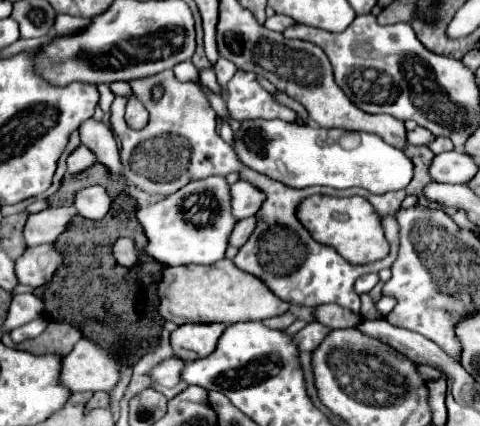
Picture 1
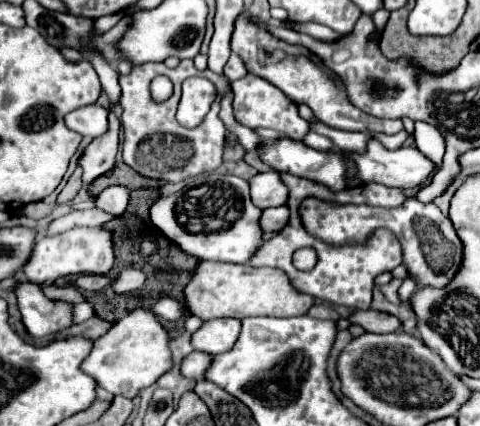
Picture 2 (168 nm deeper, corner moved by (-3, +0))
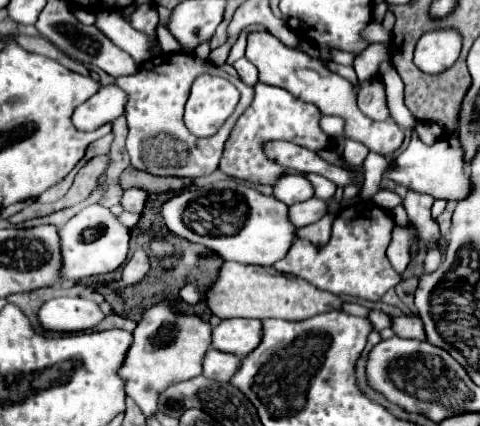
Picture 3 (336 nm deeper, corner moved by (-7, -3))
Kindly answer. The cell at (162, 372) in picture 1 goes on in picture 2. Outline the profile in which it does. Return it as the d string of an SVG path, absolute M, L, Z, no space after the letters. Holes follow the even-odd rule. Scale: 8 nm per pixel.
M193 351L187 357L183 357L183 361L179 363L179 371L181 371L183 377L193 379L193 381L199 381L199 379L203 379L209 363L211 363L211 355Z

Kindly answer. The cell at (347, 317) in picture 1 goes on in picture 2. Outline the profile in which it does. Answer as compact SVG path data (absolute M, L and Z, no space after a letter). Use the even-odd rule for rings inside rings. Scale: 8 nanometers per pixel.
M375 309L353 311L349 315L349 321L353 325L361 325L365 331L371 331L371 333L393 333L393 331L401 329L401 323L397 317L393 317L389 313L375 311Z

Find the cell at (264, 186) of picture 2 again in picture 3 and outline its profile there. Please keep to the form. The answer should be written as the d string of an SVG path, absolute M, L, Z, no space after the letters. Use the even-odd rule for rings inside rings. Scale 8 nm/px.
M285 174L279 178L279 182L273 188L273 194L277 200L285 202L287 206L295 202L303 202L313 198L313 186L311 182L301 174Z

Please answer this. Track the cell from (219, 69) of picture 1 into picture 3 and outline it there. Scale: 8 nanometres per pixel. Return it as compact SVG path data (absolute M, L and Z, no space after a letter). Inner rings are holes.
M239 58L233 66L245 84L249 84L249 86L257 84L257 68L247 58Z

